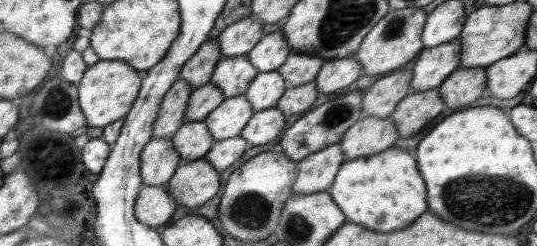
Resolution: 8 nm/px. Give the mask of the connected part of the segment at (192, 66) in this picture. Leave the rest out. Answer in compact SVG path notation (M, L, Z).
M209 40L185 63L179 80L187 81L192 90L203 87L211 81L221 58L222 50L218 40Z

